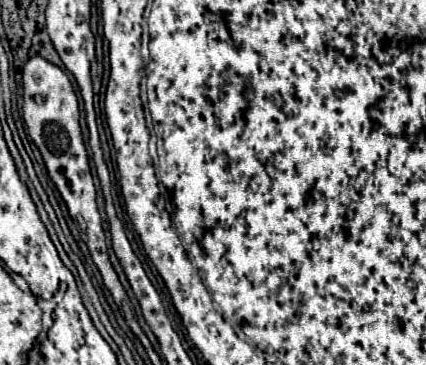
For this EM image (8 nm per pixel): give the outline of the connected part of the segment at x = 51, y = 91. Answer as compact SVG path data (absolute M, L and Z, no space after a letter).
M39 55L31 57L23 67L23 119L29 129L31 139L35 141L35 145L39 147L39 151L43 155L45 167L53 179L53 183L57 185L57 189L69 209L69 215L75 221L77 221L77 217L81 217L85 221L85 231L81 233L81 237L87 243L97 269L101 271L105 287L111 291L115 303L119 307L123 307L123 303L129 303L129 299L127 299L127 293L125 293L115 269L109 263L102 218L97 209L96 189L93 177L91 177L91 169L89 169L89 157L85 151L83 137L81 137L77 95L71 87L69 77L57 65L49 63L47 59L43 59Z

